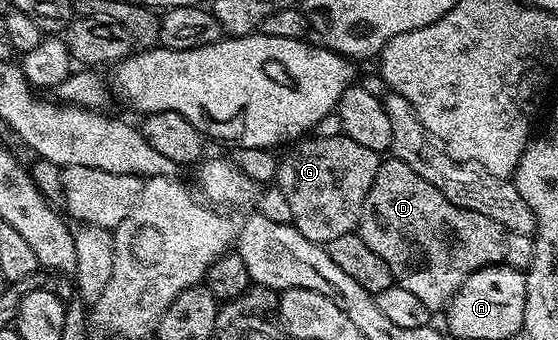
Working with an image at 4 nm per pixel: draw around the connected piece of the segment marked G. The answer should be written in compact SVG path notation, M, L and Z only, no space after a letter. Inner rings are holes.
M342 134L333 138L312 135L292 143L287 150L278 161L273 184L289 202L289 214L295 229L305 234L309 242L324 246L333 242L333 238L355 232L369 186L377 176L380 153Z

